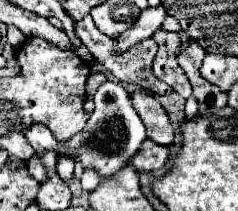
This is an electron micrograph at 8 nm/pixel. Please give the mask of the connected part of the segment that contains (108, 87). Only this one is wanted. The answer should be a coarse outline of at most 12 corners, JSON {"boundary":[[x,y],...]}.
{"boundary":[[104,82],[84,130],[58,142],[42,124],[30,146],[112,178],[140,150],[146,126],[130,94]]}

